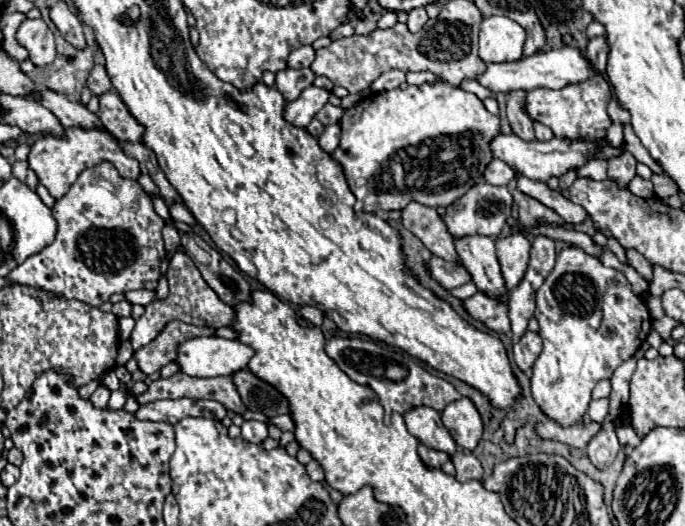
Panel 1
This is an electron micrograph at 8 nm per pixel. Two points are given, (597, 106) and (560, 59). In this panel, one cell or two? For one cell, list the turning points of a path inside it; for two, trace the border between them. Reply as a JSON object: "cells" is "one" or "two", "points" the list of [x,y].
{"cells":"two","points":[[526,92],[542,87],[561,89],[569,84],[588,80],[596,73]]}

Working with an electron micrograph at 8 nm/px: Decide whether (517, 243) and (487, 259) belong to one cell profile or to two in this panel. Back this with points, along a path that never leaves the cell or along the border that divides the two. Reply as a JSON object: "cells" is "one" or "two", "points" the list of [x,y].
{"cells":"two","points":[[495,238],[495,248],[497,249],[501,272],[503,278],[505,279],[505,284],[508,288],[508,291]]}

